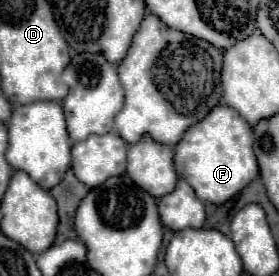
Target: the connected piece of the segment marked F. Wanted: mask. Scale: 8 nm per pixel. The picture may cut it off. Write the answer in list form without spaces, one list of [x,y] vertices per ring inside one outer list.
[[[216,105],[200,123],[192,125],[176,145],[176,173],[192,183],[196,195],[208,203],[226,203],[258,177],[252,127],[228,105]]]

